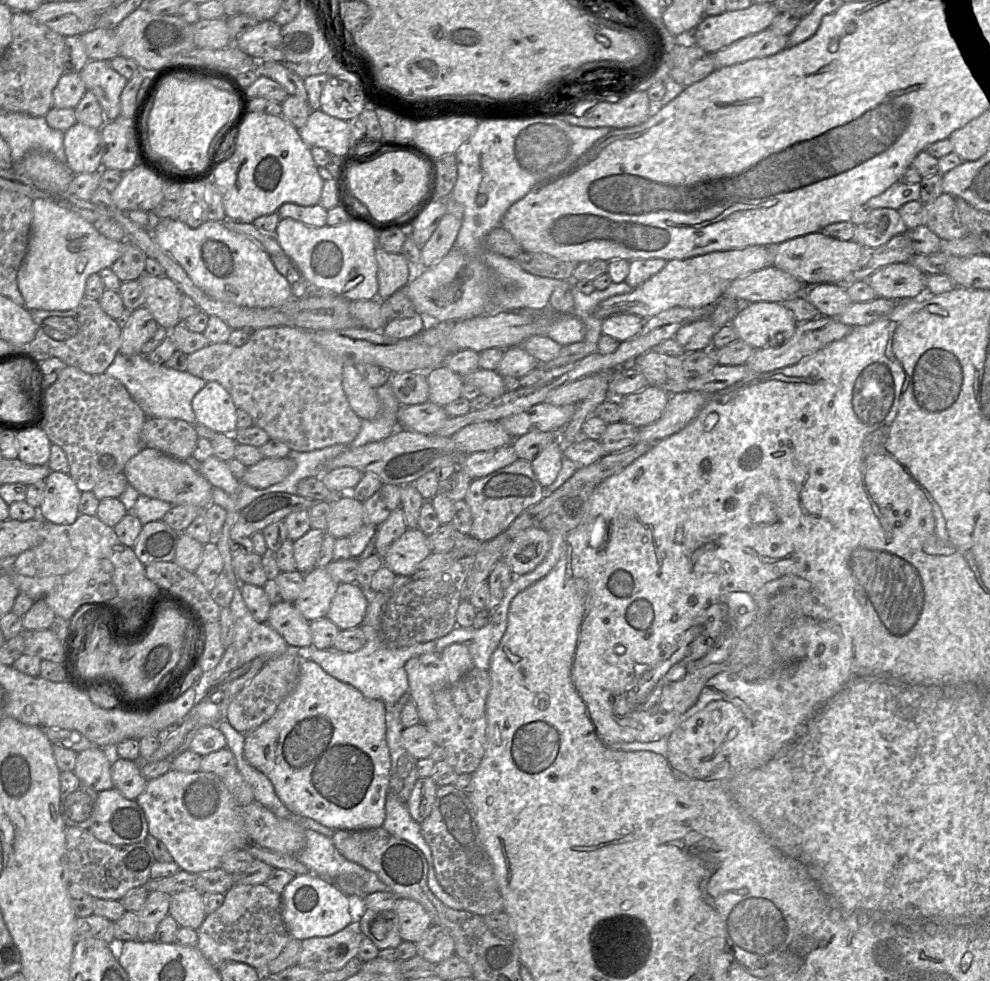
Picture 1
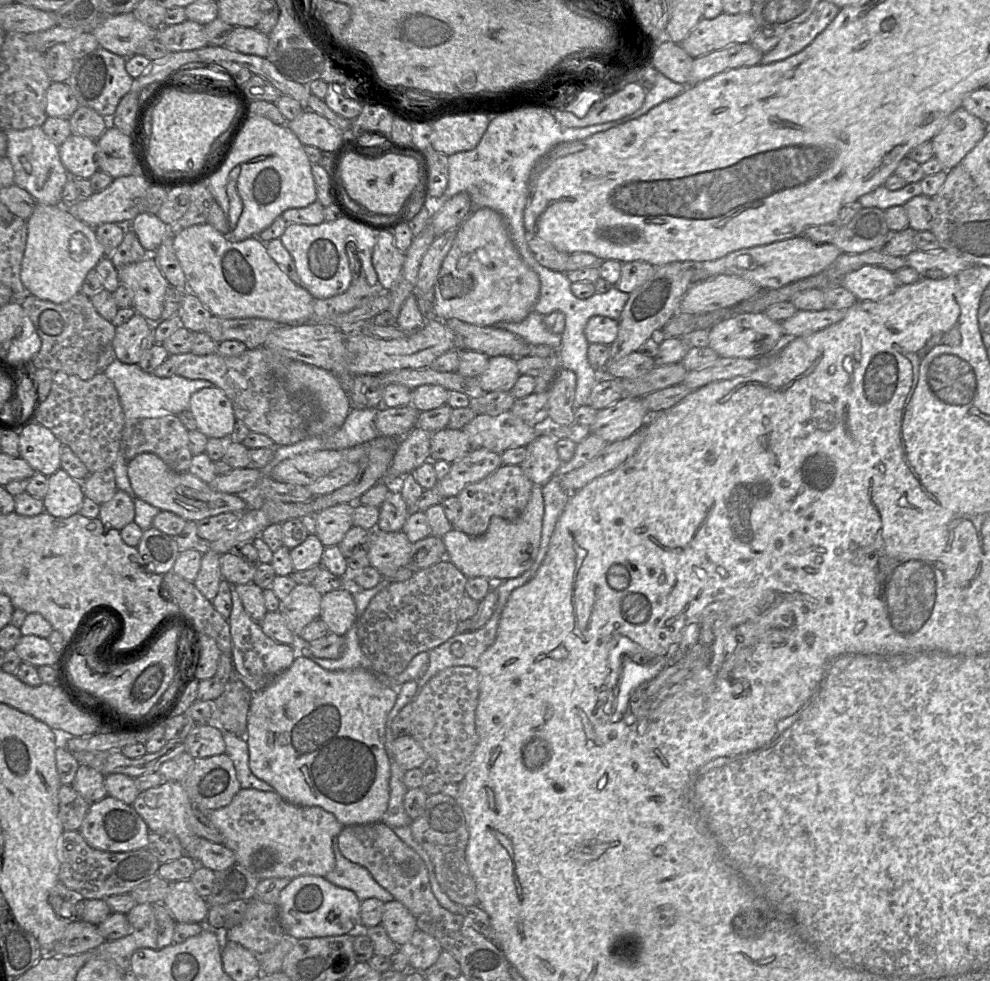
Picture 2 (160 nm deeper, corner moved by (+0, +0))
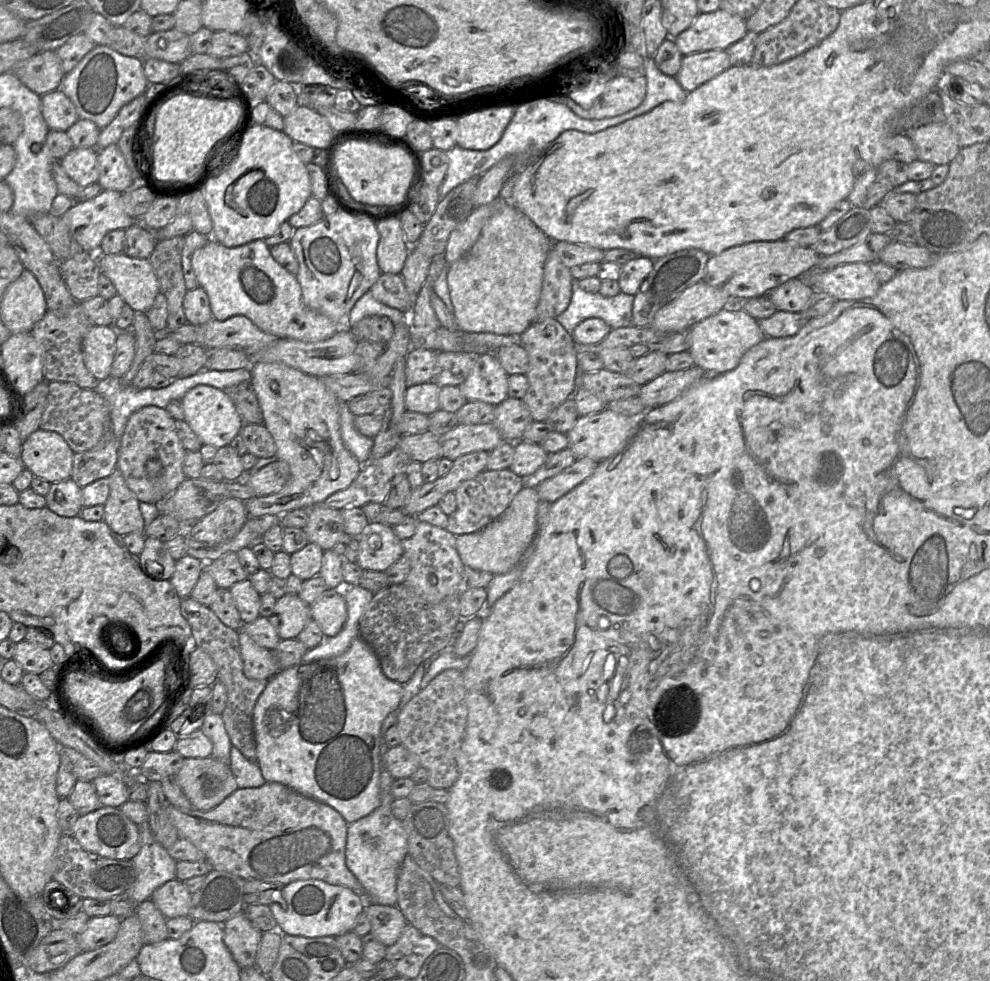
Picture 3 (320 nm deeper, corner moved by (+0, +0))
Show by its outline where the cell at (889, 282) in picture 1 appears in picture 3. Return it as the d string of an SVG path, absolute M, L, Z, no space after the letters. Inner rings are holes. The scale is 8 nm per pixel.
M864 262L844 263L823 271L814 267L799 278L816 291L825 292L836 300L871 298L882 285L870 264Z

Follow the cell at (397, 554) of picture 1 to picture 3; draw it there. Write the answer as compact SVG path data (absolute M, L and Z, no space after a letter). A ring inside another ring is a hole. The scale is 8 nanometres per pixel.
M370 522L357 538L359 554L356 564L363 570L384 572L403 555L402 541L395 535L391 526Z

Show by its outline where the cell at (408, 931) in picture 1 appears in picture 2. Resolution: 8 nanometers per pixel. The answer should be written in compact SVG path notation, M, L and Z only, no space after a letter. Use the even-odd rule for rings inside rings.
M397 900L384 903L380 924L398 947L405 944L417 930L414 916Z

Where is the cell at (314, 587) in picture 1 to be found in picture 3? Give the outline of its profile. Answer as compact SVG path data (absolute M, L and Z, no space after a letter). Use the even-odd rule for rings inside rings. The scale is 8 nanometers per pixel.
M285 594L277 599L273 613L268 619L281 640L297 639L311 620L310 605L298 594Z

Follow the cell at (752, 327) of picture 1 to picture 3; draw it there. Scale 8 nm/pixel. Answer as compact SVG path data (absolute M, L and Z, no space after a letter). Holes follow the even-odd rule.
M728 306L686 331L690 341L689 352L696 366L708 372L709 378L733 370L744 354L764 339L758 321L742 310Z

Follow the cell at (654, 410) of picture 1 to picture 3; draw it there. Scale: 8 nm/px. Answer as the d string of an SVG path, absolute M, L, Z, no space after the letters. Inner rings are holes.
M609 408L580 416L566 434L568 448L576 459L587 457L599 463L625 445L633 431L635 419Z

